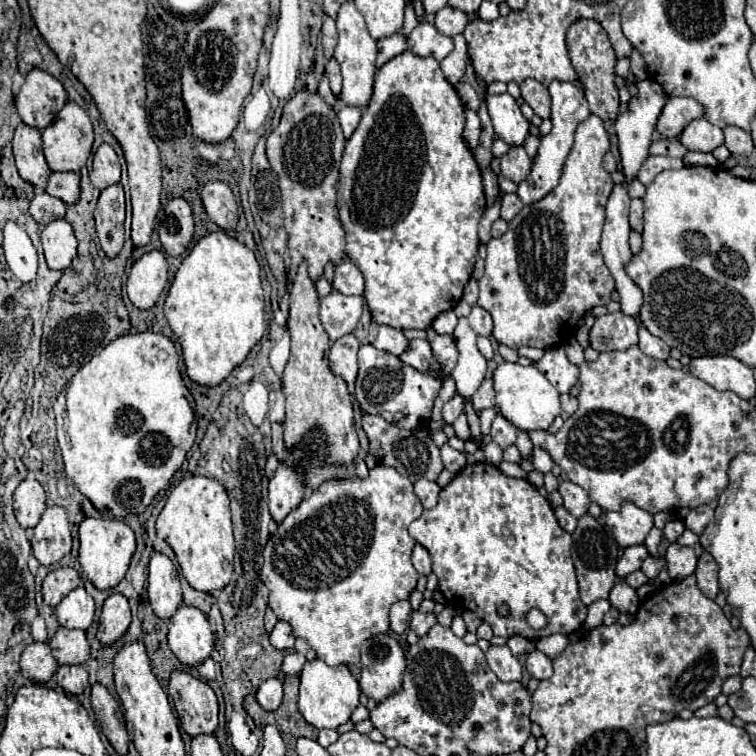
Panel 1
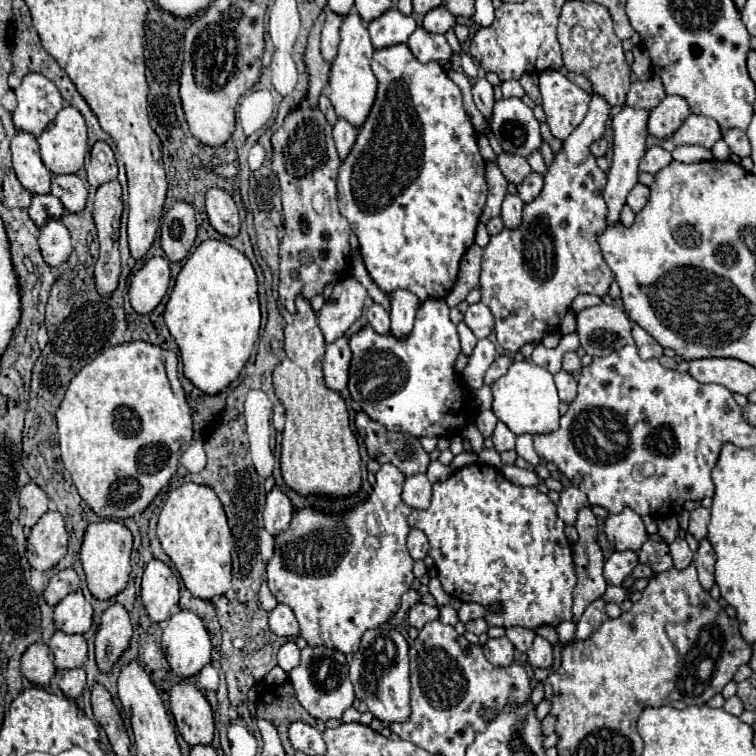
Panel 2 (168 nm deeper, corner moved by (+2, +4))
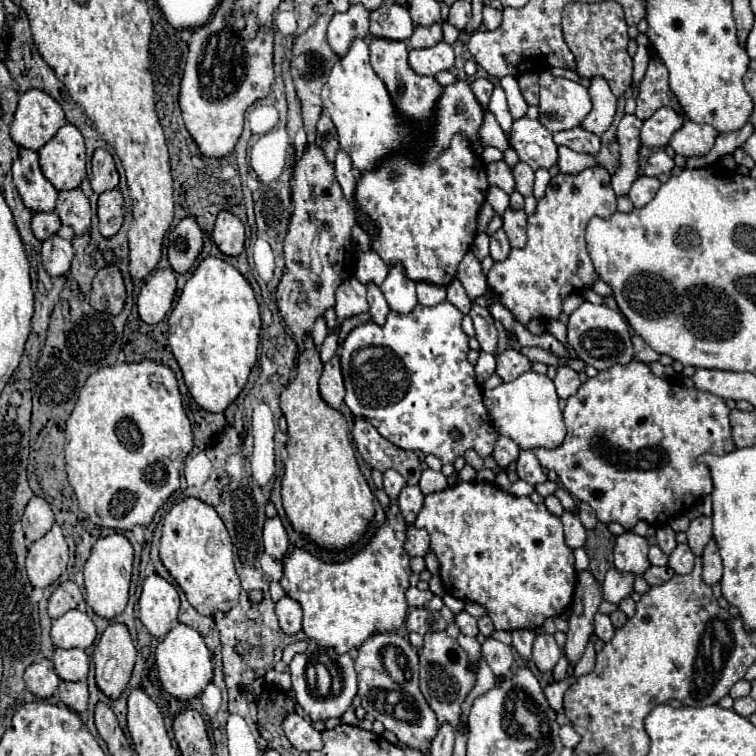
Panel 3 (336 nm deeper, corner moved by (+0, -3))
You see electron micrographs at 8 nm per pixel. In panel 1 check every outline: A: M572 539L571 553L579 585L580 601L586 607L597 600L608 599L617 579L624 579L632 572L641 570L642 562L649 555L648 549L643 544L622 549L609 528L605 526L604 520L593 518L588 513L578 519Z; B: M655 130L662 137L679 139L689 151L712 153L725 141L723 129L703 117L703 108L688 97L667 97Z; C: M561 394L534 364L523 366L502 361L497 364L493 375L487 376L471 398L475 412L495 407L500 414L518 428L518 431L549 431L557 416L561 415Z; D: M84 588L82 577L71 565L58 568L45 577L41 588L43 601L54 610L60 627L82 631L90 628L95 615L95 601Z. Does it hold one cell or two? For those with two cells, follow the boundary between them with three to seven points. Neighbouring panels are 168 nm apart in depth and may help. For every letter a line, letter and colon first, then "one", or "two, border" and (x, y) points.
A: two, border (622, 549), (614, 565), (617, 578)
B: two, border (702, 117), (693, 119), (681, 131), (678, 136), (679, 138)
C: two, border (489, 376), (492, 378), (496, 407)
D: two, border (82, 585), (72, 589), (52, 608)

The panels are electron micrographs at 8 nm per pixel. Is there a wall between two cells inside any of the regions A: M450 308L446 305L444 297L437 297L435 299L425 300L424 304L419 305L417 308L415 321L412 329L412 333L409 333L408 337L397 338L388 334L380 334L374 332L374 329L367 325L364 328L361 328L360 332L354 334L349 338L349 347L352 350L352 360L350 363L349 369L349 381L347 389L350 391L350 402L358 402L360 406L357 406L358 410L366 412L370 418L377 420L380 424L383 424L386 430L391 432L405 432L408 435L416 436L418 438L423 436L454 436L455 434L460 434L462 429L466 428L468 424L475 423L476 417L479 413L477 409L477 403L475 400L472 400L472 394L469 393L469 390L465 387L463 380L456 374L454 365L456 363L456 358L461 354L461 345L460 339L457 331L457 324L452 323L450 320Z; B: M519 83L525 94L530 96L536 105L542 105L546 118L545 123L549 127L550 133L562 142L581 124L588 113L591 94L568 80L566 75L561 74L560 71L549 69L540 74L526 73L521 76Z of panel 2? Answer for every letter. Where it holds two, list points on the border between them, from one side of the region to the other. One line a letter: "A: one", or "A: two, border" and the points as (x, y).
A: one
B: two, border (539, 74), (538, 89), (541, 104)

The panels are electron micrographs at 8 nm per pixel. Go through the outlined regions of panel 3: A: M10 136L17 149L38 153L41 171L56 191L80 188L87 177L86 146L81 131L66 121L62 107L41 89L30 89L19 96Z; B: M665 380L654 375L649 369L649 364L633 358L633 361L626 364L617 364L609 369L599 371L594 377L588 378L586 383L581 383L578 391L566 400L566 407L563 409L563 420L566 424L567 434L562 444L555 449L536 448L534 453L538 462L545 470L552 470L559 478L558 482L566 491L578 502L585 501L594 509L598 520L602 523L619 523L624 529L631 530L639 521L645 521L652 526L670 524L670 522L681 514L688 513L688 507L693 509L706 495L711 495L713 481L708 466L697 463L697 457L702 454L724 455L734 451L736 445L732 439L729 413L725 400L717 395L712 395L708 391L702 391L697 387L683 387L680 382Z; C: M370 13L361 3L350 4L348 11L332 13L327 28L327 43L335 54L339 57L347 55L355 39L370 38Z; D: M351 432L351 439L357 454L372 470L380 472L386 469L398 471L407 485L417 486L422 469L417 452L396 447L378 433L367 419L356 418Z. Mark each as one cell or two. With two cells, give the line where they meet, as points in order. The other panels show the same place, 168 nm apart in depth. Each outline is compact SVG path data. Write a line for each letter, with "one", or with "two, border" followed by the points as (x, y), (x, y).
A: two, border (66, 121), (51, 137), (37, 152)
B: one
C: one
D: one

